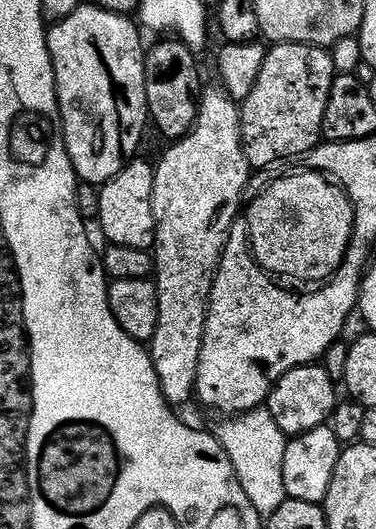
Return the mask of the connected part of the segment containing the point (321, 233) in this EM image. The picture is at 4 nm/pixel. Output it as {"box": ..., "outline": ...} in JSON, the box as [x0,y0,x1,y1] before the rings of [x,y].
{"box":[244,170,353,283],"outline":[[[301,170],[290,175],[277,176],[269,181],[264,189],[249,200],[251,203],[245,208],[244,222],[247,227],[249,249],[261,269],[270,275],[320,283],[331,277],[333,271],[344,260],[352,233],[353,207],[344,190],[325,174],[316,170]]]}

